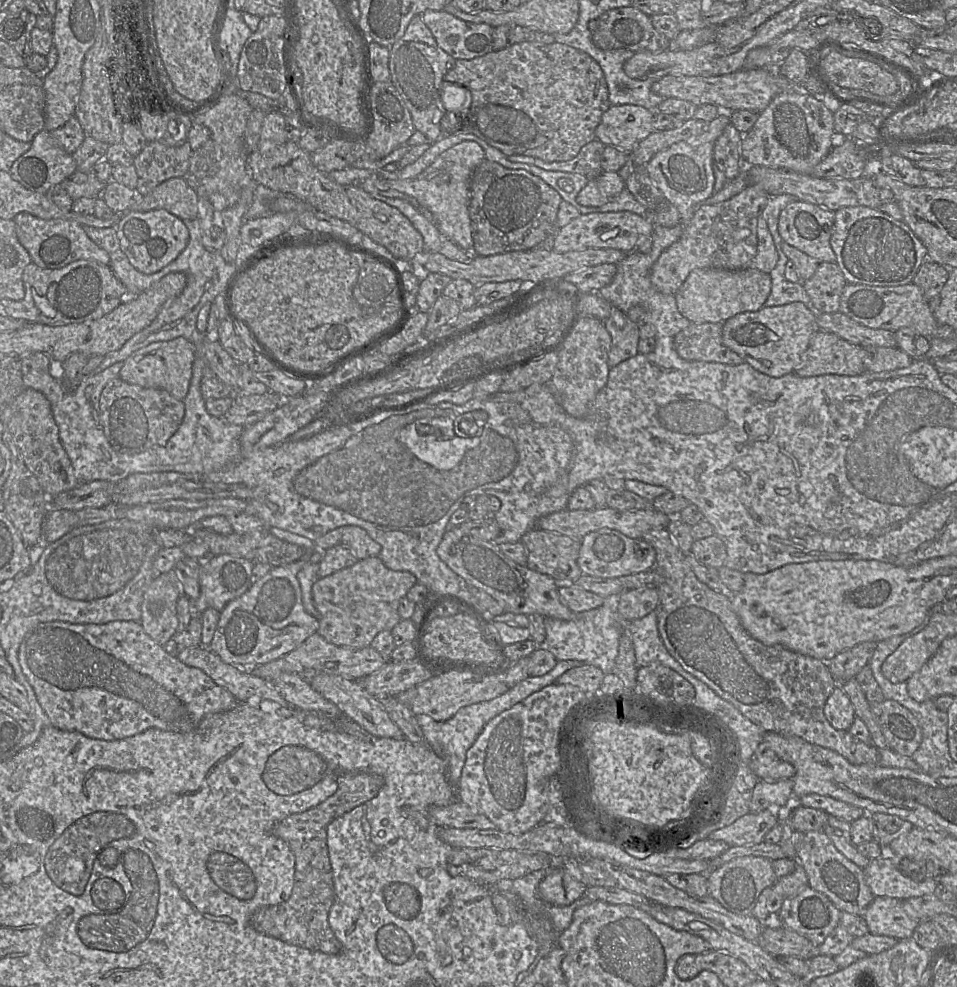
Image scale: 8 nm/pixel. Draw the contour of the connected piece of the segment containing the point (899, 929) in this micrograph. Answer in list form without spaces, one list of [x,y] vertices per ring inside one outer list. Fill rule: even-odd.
[[[875,897],[863,914],[869,933],[896,938],[911,938],[914,929],[922,922],[912,919],[904,909],[904,900]]]

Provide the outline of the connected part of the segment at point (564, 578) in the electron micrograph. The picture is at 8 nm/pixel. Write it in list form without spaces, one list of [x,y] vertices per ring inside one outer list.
[[[534,528],[520,542],[526,548],[526,566],[552,577],[558,584],[573,584],[583,574],[577,563],[581,541]]]

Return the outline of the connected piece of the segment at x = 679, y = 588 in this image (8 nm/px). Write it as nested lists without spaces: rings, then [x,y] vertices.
[[[667,529],[651,530],[642,539],[655,550],[654,570],[659,575],[659,584],[656,588],[656,609],[643,618],[626,623],[637,668],[660,663],[681,677],[684,669],[766,732],[800,737],[811,744],[837,752],[854,765],[878,765],[879,750],[871,742],[859,741],[848,731],[833,728],[825,718],[825,702],[839,685],[831,676],[826,661],[794,652],[781,645],[766,646],[750,636],[731,609],[729,597],[713,591],[696,578],[686,561],[686,554],[678,548]]]

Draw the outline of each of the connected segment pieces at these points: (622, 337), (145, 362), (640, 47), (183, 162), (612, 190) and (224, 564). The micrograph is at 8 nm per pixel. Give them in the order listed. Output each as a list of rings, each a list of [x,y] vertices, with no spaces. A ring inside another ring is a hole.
[[[613,306],[609,317],[603,321],[612,337],[608,364],[612,368],[637,355],[640,340],[640,324],[629,319],[627,314]]]
[[[184,337],[153,342],[136,350],[122,362],[119,377],[129,384],[165,390],[174,398],[183,401],[188,393],[194,358],[194,345]]]
[[[632,6],[603,13],[592,41],[600,49],[627,49],[636,52],[661,53],[669,49],[670,40],[658,32],[651,18]]]
[[[188,141],[181,146],[169,146],[161,142],[148,142],[134,157],[137,172],[136,189],[142,196],[171,178],[182,178],[190,166],[192,149]]]
[[[603,172],[589,179],[579,192],[577,202],[585,207],[601,207],[611,202],[625,188],[626,183],[618,172]]]
[[[229,554],[207,555],[199,559],[200,596],[193,602],[193,612],[200,615],[208,608],[222,611],[252,585],[254,564]]]

